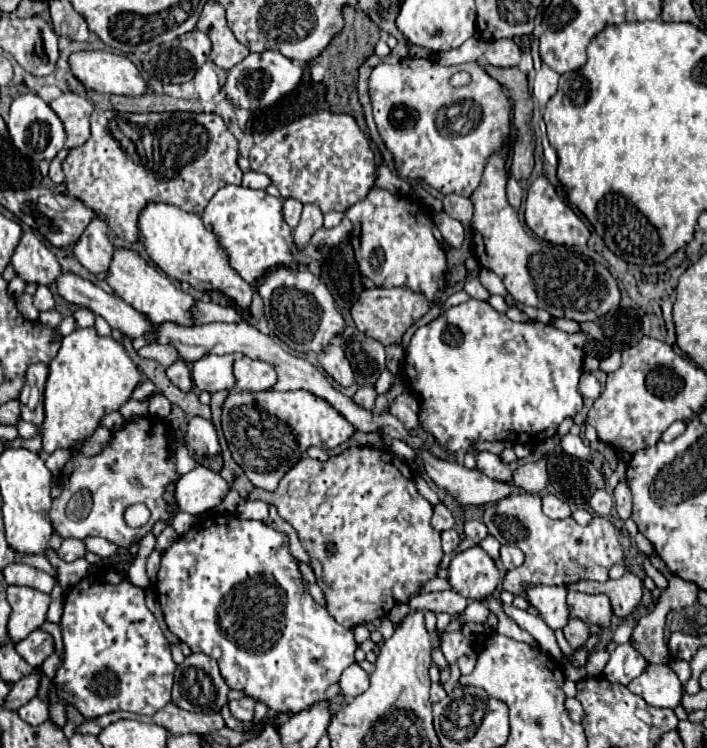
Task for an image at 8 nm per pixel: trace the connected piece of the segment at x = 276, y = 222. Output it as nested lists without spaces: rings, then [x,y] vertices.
[[[228,184],[212,196],[206,210],[202,212],[202,220],[218,236],[220,246],[228,252],[232,268],[246,282],[256,284],[276,266],[294,266],[290,252],[292,228],[284,224],[282,200],[272,198],[266,194],[266,190],[250,190],[244,186]]]

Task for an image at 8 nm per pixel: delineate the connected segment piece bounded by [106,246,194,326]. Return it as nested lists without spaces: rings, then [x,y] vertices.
[[[122,246],[114,248],[112,260],[110,260],[110,266],[106,272],[106,282],[116,292],[116,296],[120,296],[124,302],[128,302],[136,310],[148,314],[154,324],[162,324],[162,322],[178,322],[178,324],[186,324],[186,326],[194,324],[190,318],[194,298],[190,294],[182,292],[176,284],[172,284],[172,280],[168,280],[168,276],[162,270],[150,266],[132,248],[122,248]]]

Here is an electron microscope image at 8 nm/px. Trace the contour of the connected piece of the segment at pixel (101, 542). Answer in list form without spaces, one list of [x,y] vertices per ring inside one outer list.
[[[84,538],[84,544],[86,544],[88,552],[94,552],[94,554],[98,554],[102,558],[114,556],[120,550],[120,548],[116,548],[116,544],[112,544],[110,540],[104,540],[104,538]]]

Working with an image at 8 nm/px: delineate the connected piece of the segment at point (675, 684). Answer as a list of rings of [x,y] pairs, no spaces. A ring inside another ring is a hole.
[[[648,664],[648,668],[628,684],[628,688],[642,696],[648,706],[676,708],[682,700],[680,680],[668,664]]]

